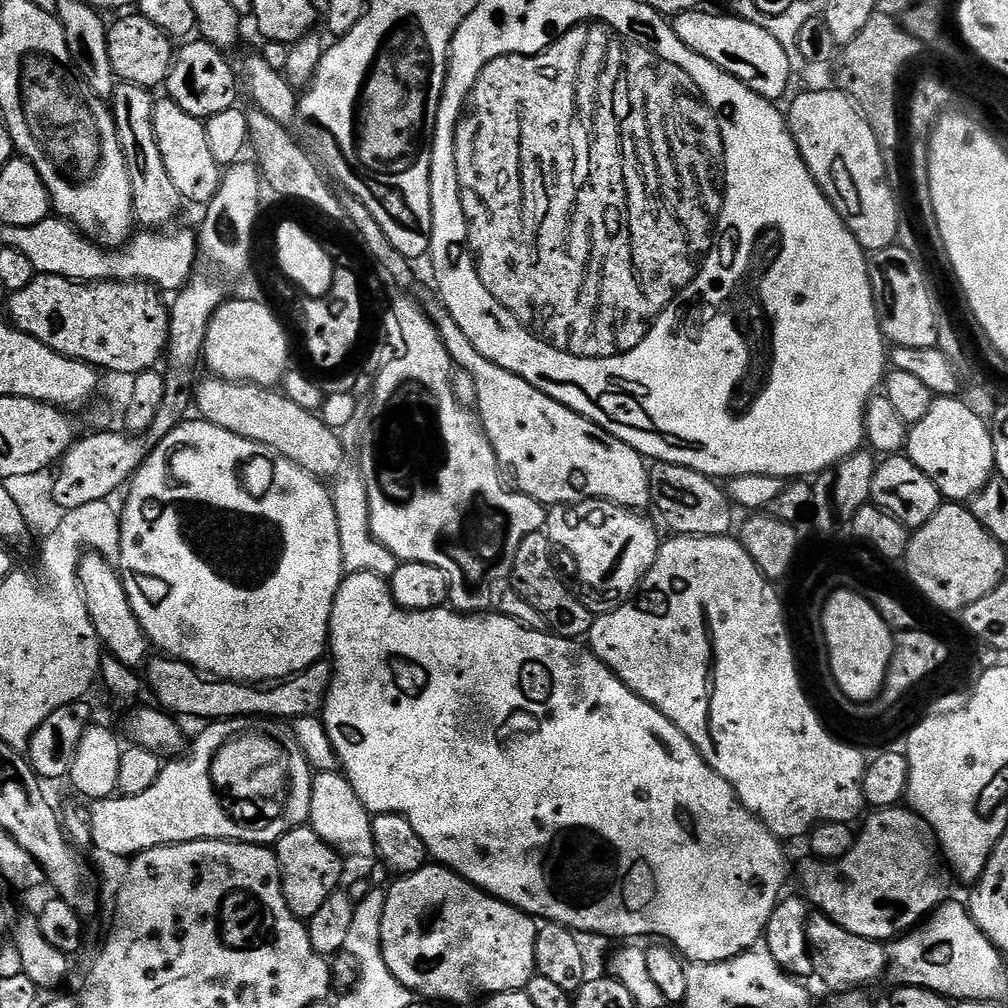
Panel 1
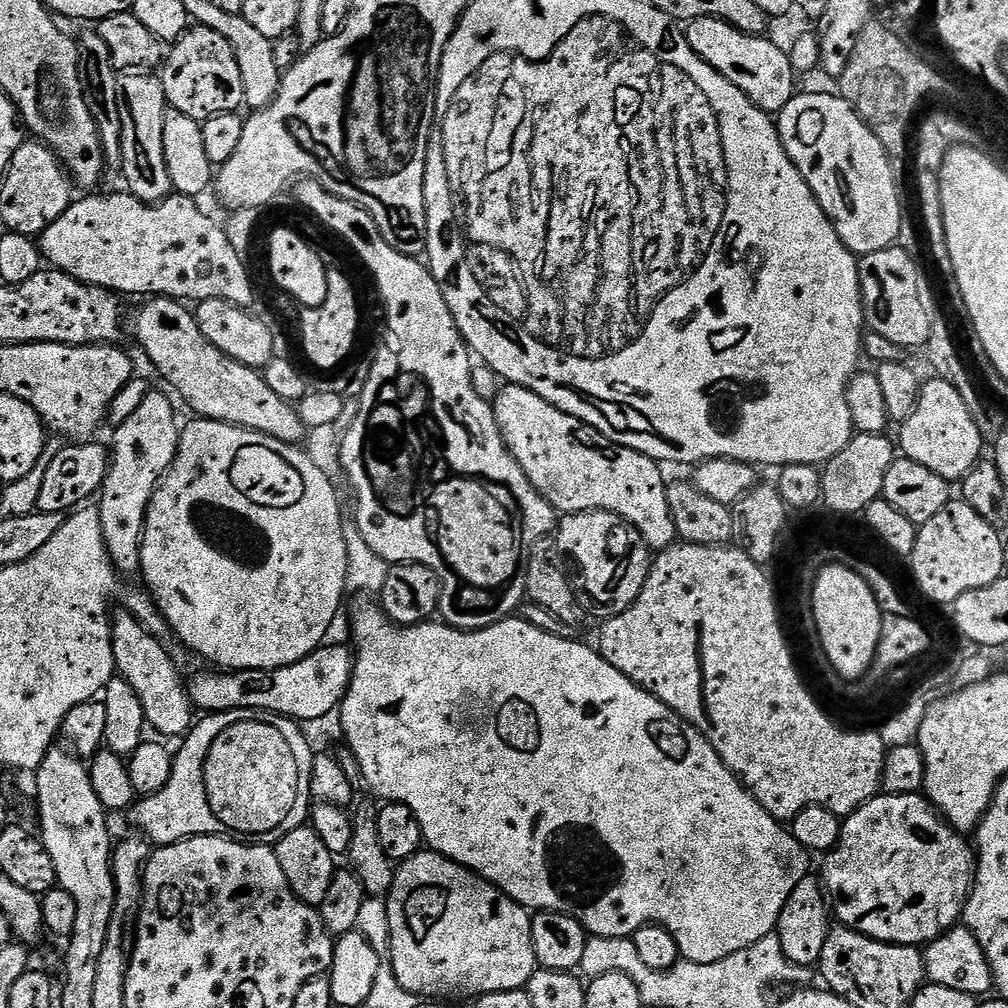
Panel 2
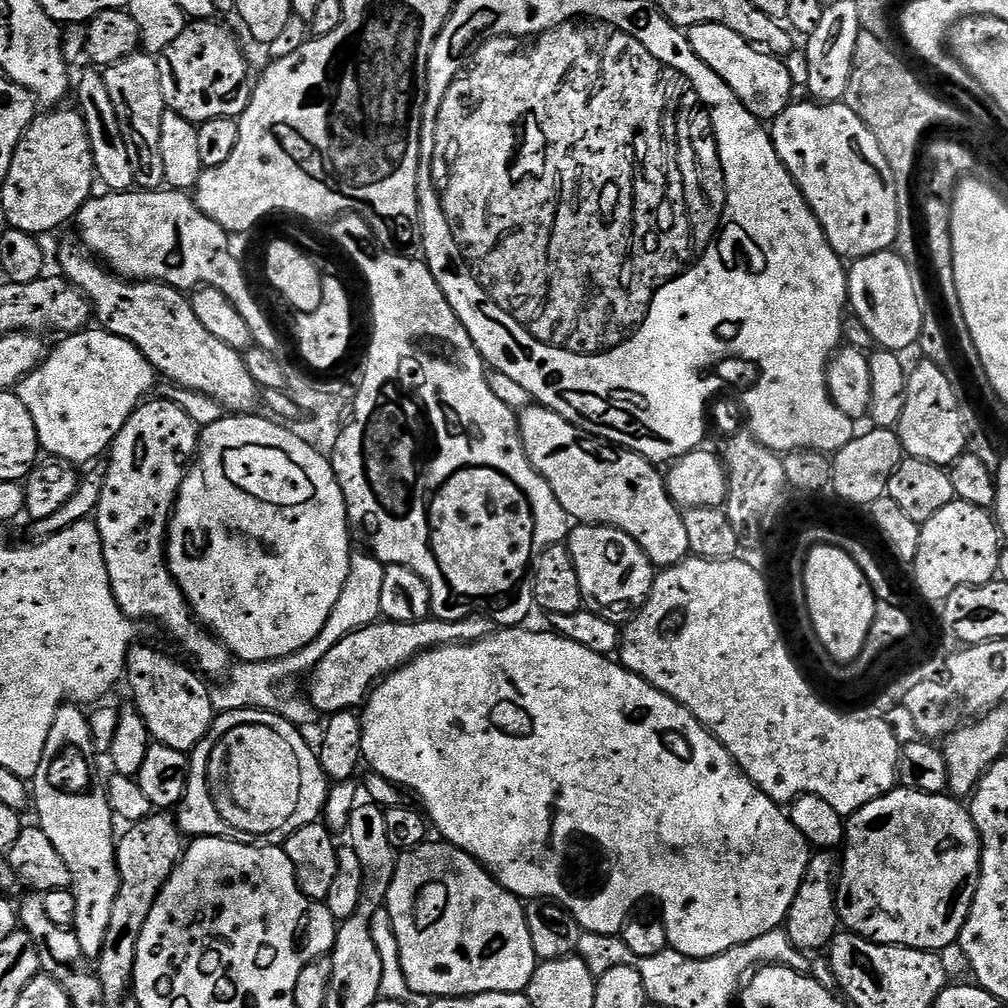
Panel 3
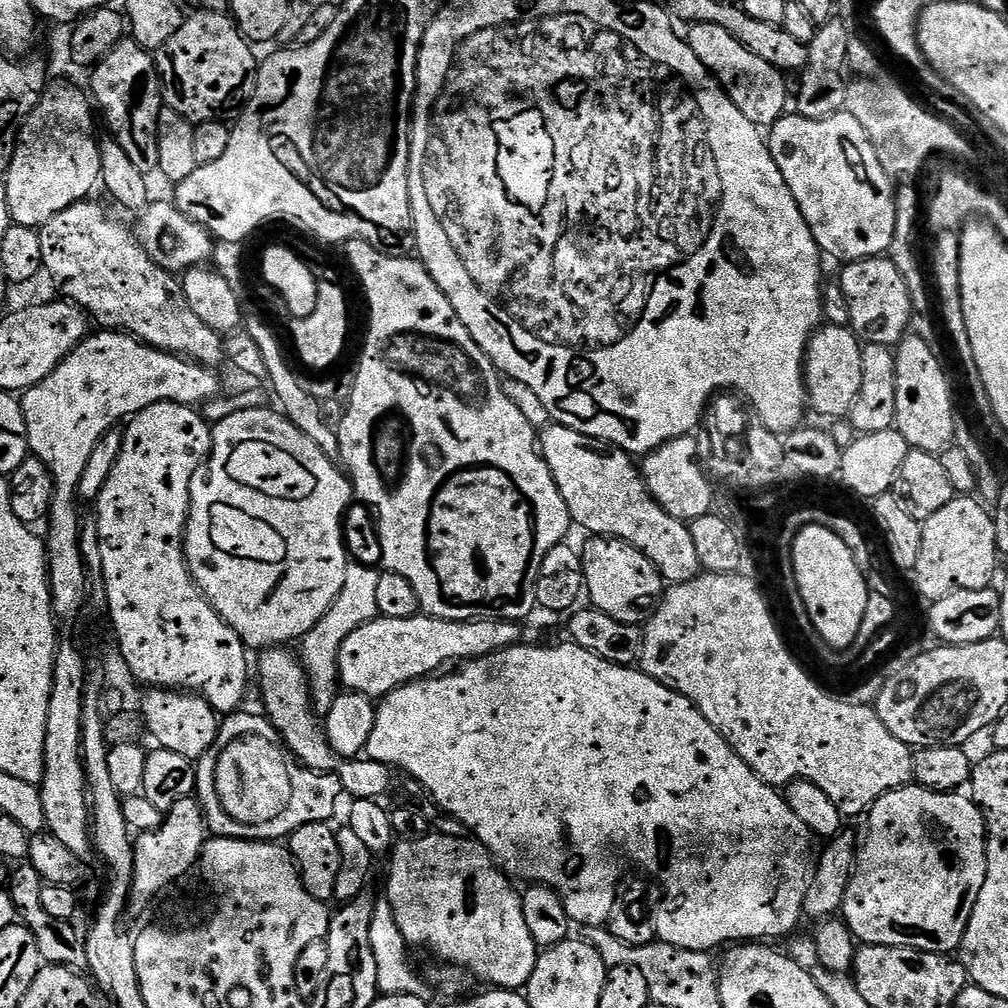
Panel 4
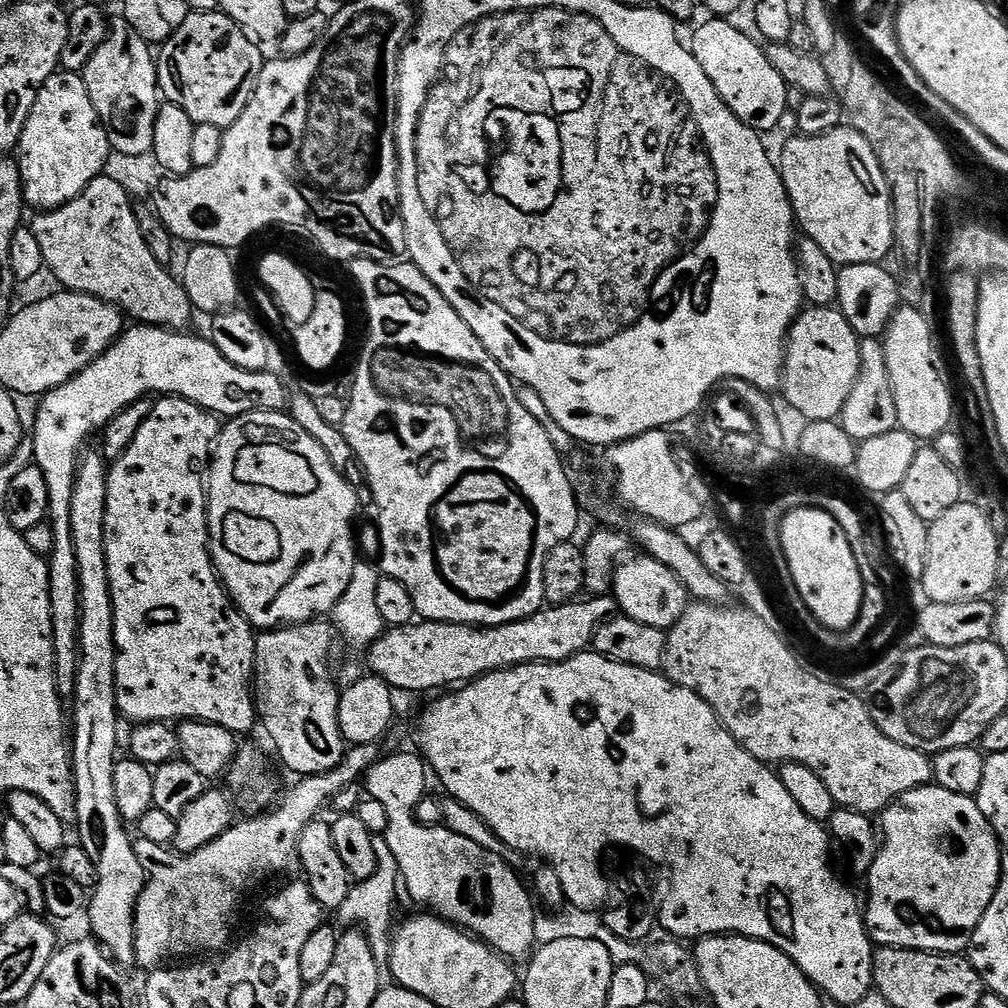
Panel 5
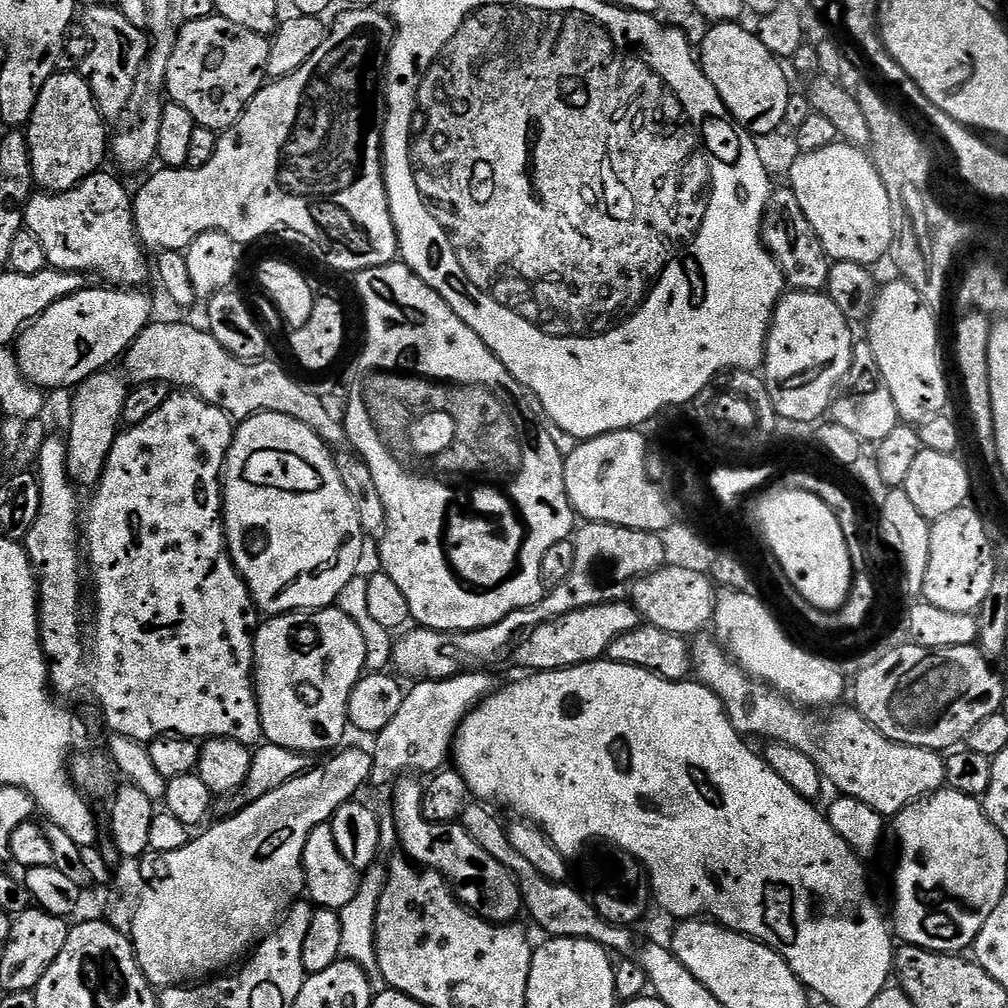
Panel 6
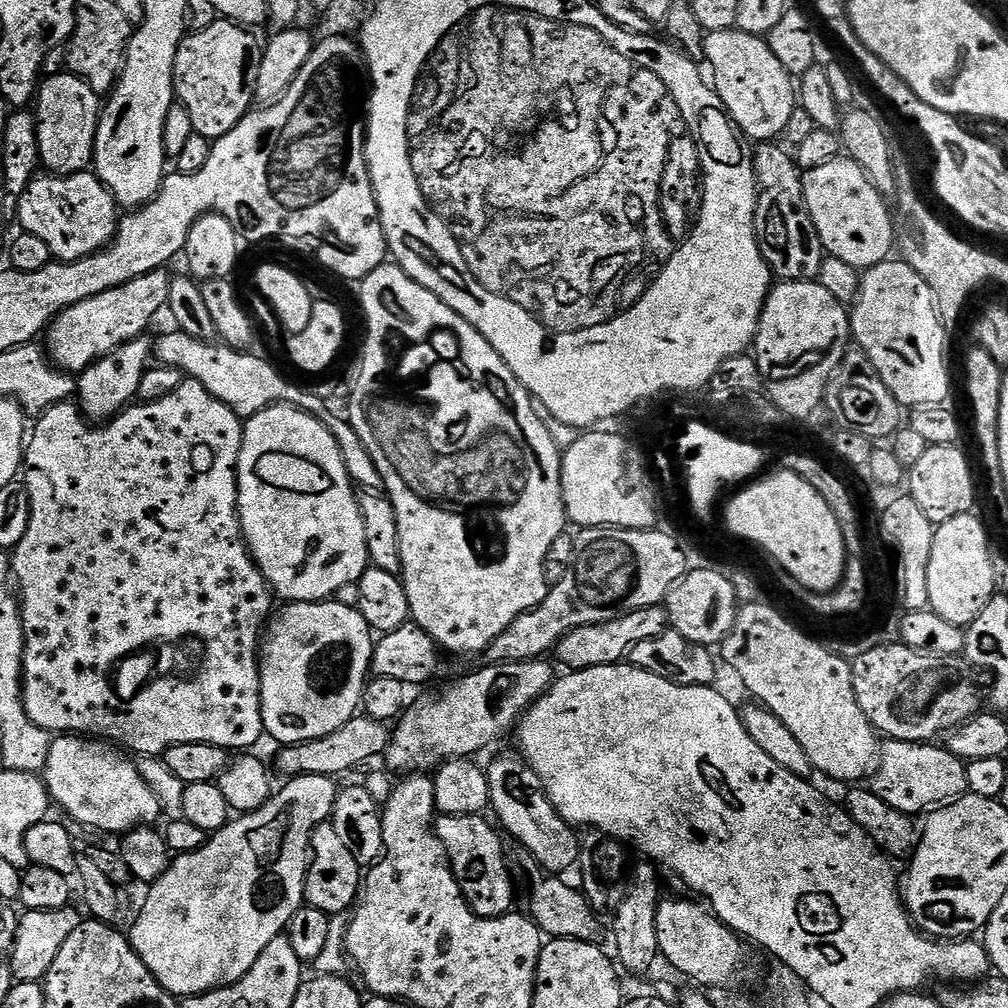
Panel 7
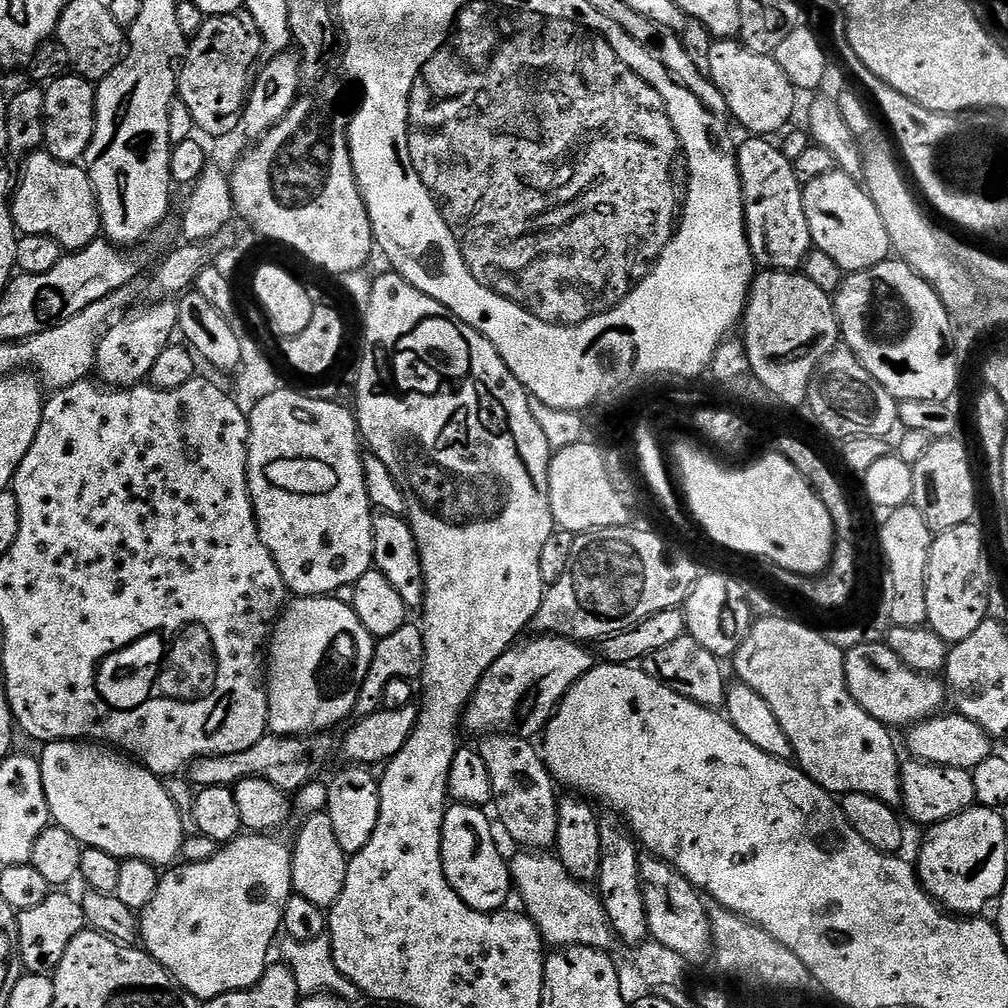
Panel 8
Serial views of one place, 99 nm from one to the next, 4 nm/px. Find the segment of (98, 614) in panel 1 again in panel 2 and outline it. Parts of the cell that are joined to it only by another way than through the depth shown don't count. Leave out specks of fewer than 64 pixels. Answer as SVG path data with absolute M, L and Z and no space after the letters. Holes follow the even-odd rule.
M119 611L111 613L112 645L118 675L126 682L130 682L130 686L134 686L134 694L138 694L138 702L142 702L147 727L151 731L153 728L157 732L155 733L157 737L187 736L194 723L194 709L192 699L188 697L185 677L180 677L183 676L181 669L177 668L170 654L166 654L166 650L160 645L160 639L151 636L142 626L142 622L134 618L132 612Z

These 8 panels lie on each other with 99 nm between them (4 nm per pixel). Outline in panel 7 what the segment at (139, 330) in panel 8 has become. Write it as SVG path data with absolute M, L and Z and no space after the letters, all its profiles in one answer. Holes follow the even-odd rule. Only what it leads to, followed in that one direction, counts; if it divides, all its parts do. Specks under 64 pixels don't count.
M147 335L118 346L101 360L96 360L85 372L79 373L76 382L75 399L85 417L92 422L107 422L120 415L125 407L131 405L138 397L138 382L154 356L153 341Z

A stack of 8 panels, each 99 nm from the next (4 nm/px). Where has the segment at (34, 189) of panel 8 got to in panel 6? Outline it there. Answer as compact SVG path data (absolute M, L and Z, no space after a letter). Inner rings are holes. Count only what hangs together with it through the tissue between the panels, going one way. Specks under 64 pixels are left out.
M104 171L93 172L68 192L33 195L24 223L42 242L48 263L57 272L97 272L109 285L136 290L148 276L150 280L150 260L144 257L146 249L136 237L133 197L118 177Z

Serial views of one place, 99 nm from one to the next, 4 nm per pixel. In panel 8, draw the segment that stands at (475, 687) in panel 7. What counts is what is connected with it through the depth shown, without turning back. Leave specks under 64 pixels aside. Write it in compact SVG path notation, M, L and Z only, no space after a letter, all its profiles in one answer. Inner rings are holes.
M547 634L533 635L533 640L525 639L503 652L486 670L486 674L478 682L468 709L464 711L462 724L465 729L479 734L511 734L521 738L536 738L548 727L549 720L556 714L564 696L594 666L594 659L587 652L583 643L568 640L564 636Z

